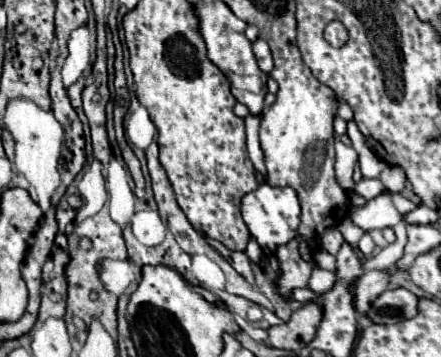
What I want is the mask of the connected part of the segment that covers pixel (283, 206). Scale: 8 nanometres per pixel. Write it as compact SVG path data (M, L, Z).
M267 183L259 185L255 191L247 193L241 201L243 221L247 223L251 235L257 239L265 253L273 253L279 245L287 243L297 235L299 225L299 201L291 187L271 187Z

